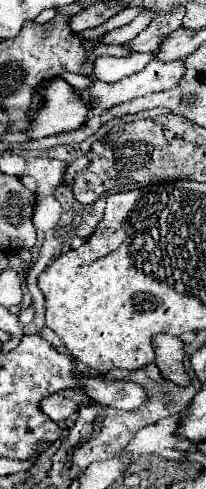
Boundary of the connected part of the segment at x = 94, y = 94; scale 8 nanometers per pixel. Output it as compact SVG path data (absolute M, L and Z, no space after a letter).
M151 60L141 72L135 72L123 80L117 82L93 80L91 86L81 90L77 88L77 96L81 94L83 96L81 100L87 100L87 106L91 110L95 108L109 110L133 98L173 88L181 80L183 72L185 72L183 62L163 64L159 60Z

